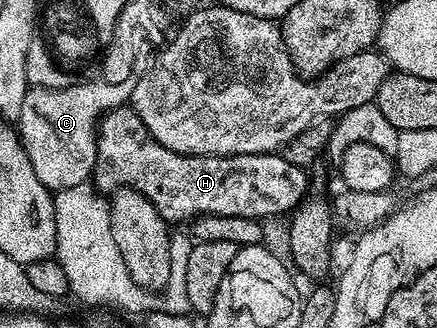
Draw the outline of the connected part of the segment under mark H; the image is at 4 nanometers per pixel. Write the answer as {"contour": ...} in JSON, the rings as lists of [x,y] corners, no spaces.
{"contour":[[[132,106],[116,107],[114,111],[109,111],[101,117],[100,123],[97,125],[97,160],[93,166],[91,183],[97,191],[101,193],[112,193],[118,187],[130,187],[139,193],[143,193],[143,197],[147,197],[147,201],[151,201],[151,205],[155,205],[155,209],[164,217],[166,223],[176,225],[186,219],[192,221],[199,215],[222,215],[223,217],[247,217],[248,219],[256,219],[265,221],[268,215],[284,215],[288,216],[290,212],[303,199],[306,198],[307,192],[310,190],[310,176],[307,174],[306,168],[291,165],[291,161],[287,161],[284,154],[274,153],[272,155],[180,155],[171,149],[167,149],[163,145],[159,145],[159,141],[155,141],[155,137],[151,137],[151,133],[147,129],[147,125],[143,125],[143,121],[139,121],[139,117],[133,112]]]}

